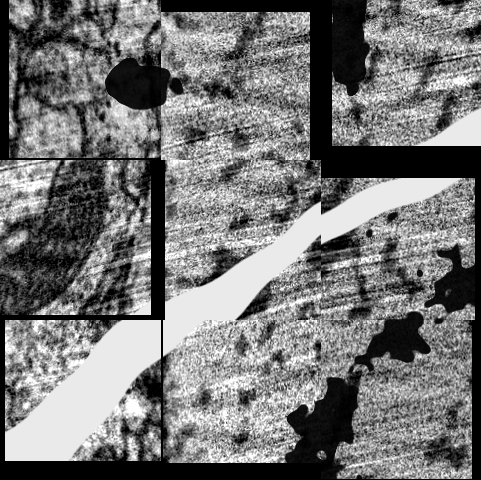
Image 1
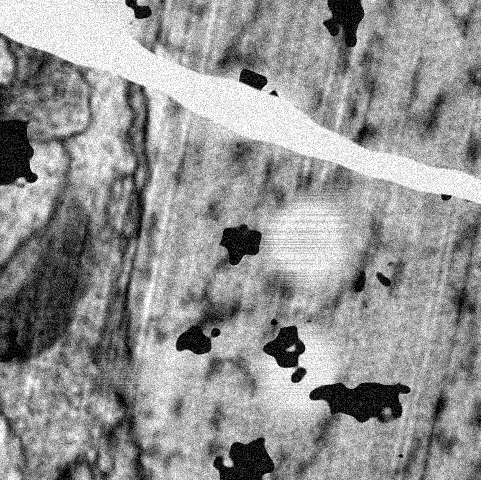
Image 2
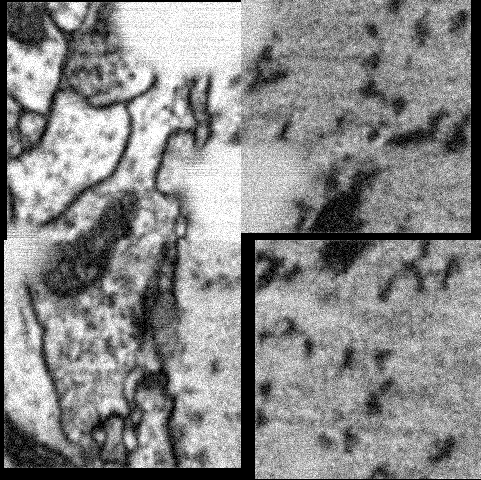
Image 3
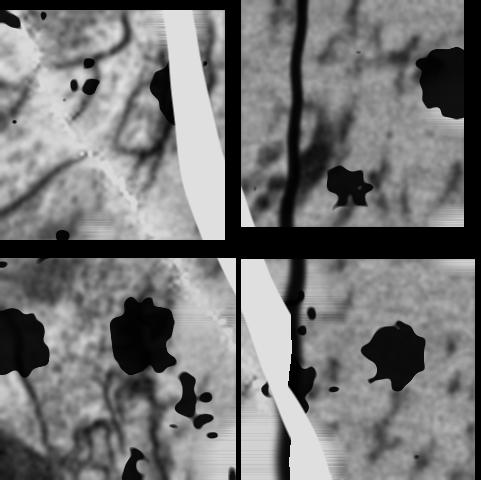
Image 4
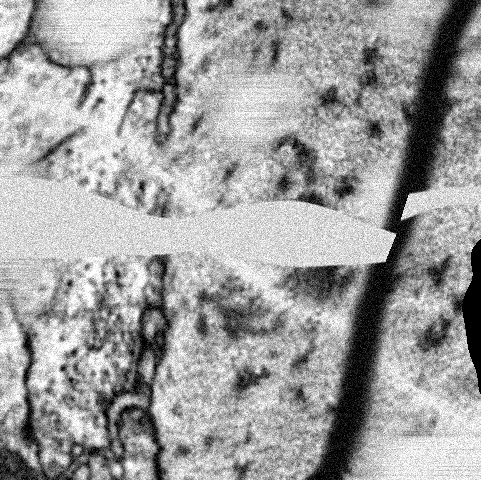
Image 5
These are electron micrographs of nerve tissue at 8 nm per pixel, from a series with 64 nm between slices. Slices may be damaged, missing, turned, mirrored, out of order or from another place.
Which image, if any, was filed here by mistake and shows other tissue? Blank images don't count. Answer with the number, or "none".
none

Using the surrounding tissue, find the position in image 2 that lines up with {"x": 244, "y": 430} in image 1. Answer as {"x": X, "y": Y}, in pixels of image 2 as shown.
{"x": 218, "y": 437}

